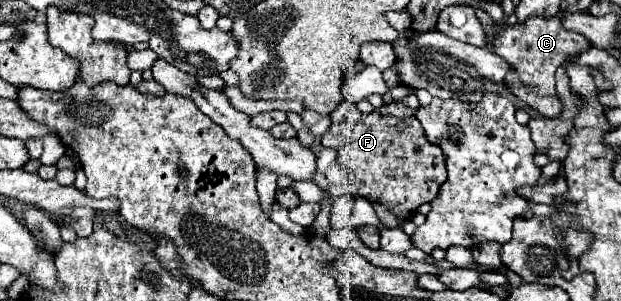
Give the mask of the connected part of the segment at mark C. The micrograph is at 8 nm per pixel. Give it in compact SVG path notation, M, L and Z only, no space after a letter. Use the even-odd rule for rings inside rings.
M554 16L552 20L532 18L526 20L526 24L508 26L494 40L494 52L516 68L516 84L512 84L512 94L528 106L536 104L536 112L548 118L556 118L558 114L562 114L562 100L558 98L554 84L556 68L566 58L578 58L588 48L590 42L582 34L566 32L562 28L560 16Z

